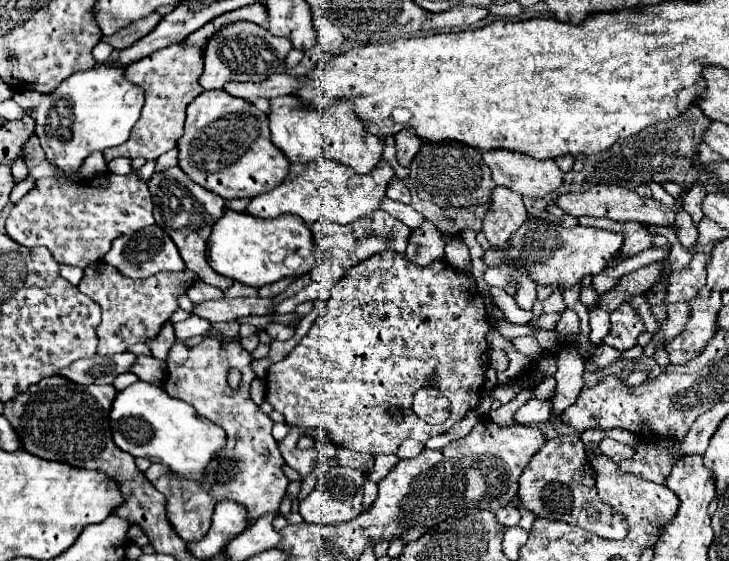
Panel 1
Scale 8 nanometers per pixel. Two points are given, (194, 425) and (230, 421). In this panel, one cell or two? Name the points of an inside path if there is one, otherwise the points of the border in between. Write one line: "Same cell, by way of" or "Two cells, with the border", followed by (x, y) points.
Two cells, with the border (222, 450), (226, 445), (225, 430), (209, 418), (200, 416), (194, 406), (183, 400)

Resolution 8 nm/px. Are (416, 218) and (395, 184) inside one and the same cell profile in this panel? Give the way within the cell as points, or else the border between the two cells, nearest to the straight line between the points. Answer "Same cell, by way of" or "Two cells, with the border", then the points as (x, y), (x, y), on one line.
Two cells, with the border (395, 177), (393, 177), (392, 180), (390, 180), (389, 186), (386, 190), (386, 197), (390, 198), (390, 200), (395, 200), (410, 205)

